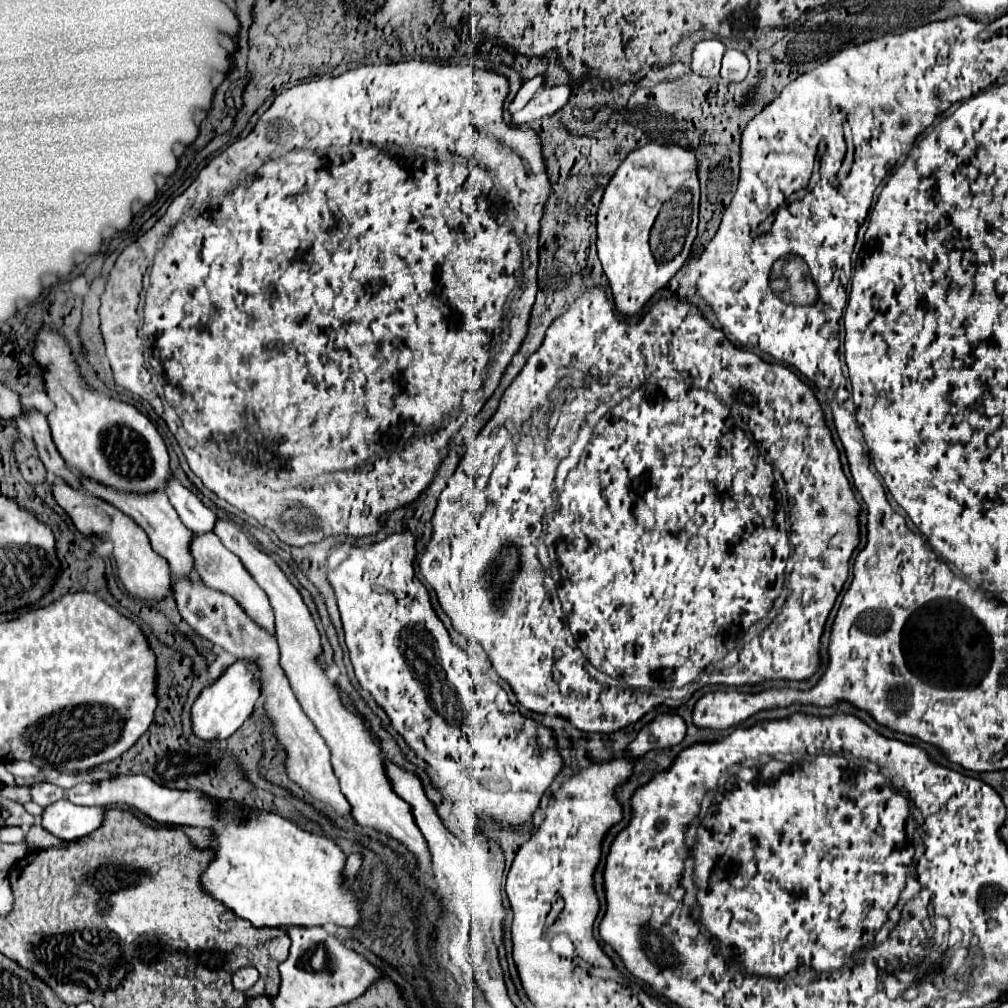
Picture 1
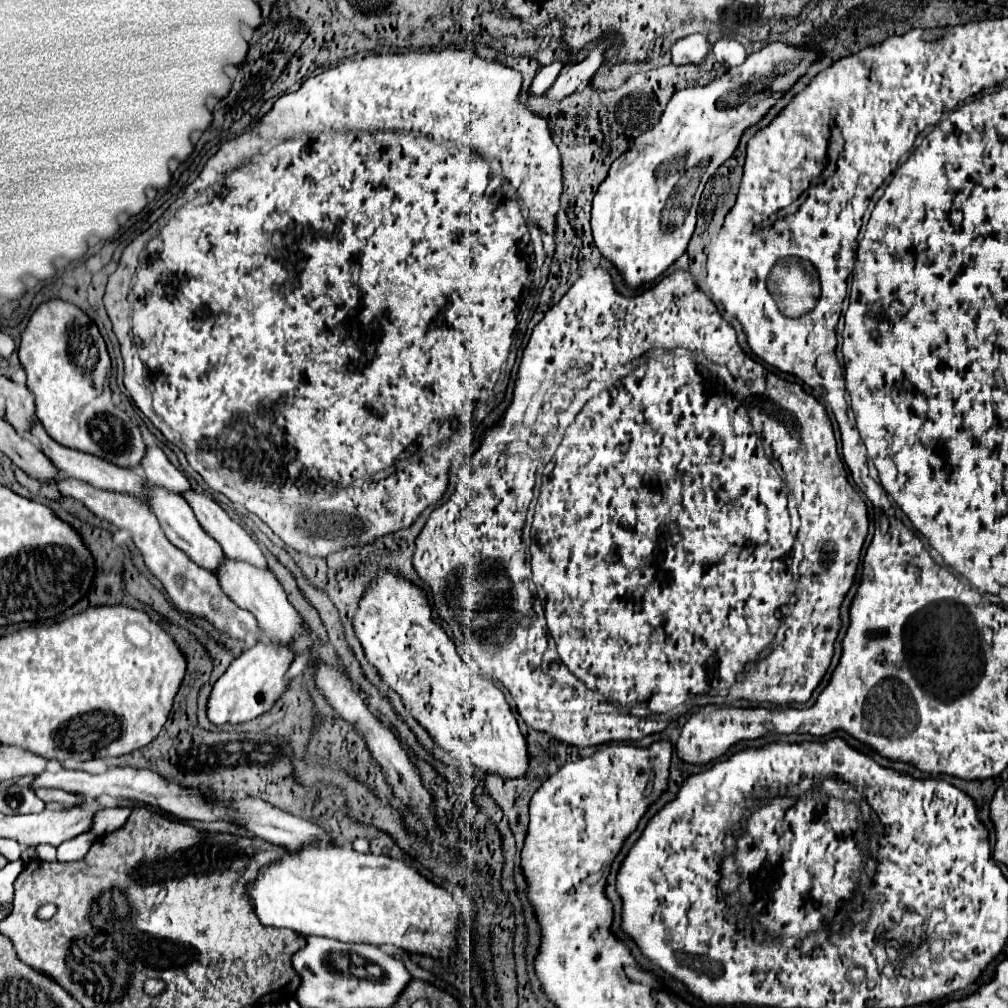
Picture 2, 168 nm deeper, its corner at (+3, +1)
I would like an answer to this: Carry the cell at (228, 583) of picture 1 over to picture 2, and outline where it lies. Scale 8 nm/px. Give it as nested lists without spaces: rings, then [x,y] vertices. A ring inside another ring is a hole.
[[[155,486],[151,488],[149,500],[151,500],[153,514],[157,516],[157,520],[159,520],[161,528],[163,528],[167,540],[169,540],[173,546],[177,546],[179,550],[183,550],[197,566],[207,568],[209,572],[217,574],[219,568],[221,568],[221,564],[223,564],[223,560],[225,560],[225,552],[223,552],[223,548],[215,542],[215,538],[211,538],[211,536],[201,528],[201,524],[195,520],[195,514],[193,514],[193,510],[189,508],[189,504],[187,504],[183,498],[175,496],[173,492],[167,494],[167,492],[163,492],[163,488],[155,488]]]

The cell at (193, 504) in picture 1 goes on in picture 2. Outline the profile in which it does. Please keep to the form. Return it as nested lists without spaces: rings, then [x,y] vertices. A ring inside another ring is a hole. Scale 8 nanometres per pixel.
[[[157,446],[147,448],[147,456],[143,458],[141,468],[149,482],[153,482],[155,486],[167,492],[175,492],[179,496],[185,496],[187,492],[191,492],[189,480],[167,460],[165,452]]]

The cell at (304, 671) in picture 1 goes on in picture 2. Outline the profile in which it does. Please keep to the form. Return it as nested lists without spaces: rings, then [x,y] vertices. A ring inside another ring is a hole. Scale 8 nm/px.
[[[189,492],[185,500],[193,508],[205,532],[209,532],[209,536],[213,536],[221,544],[221,548],[231,560],[249,562],[251,566],[261,570],[267,568],[265,556],[261,548],[255,544],[255,540],[237,522],[233,522],[215,500],[197,492]]]

